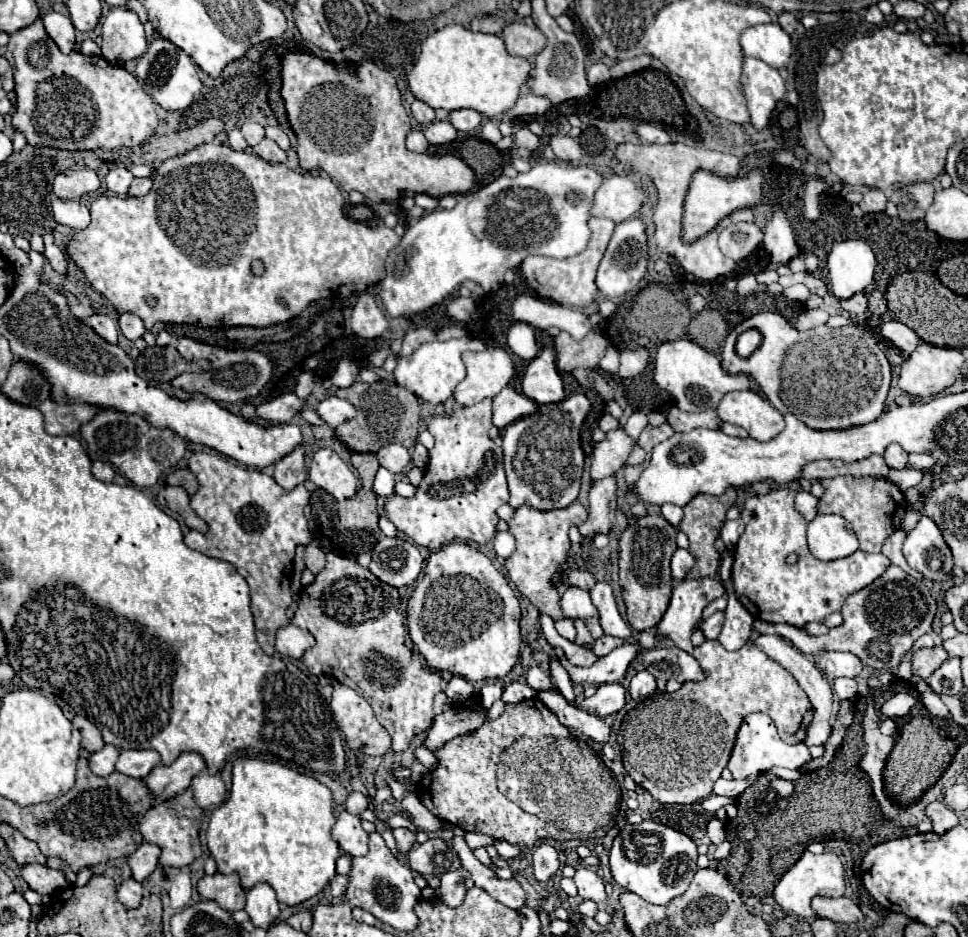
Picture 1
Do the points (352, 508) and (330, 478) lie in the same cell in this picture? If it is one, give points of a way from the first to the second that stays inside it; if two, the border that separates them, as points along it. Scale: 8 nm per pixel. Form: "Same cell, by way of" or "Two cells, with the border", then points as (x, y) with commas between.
Two cells, with the border (318, 488), (325, 490), (328, 494), (331, 494), (337, 501), (352, 499), (356, 495), (358, 489)

